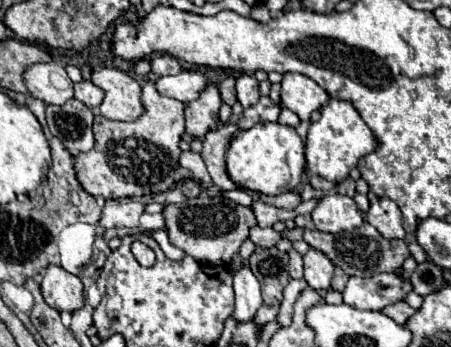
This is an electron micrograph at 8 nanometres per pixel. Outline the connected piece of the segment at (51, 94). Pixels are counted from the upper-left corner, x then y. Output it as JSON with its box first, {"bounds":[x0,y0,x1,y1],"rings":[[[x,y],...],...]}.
{"bounds":[22,62,74,106],"rings":[[[54,62],[46,64],[34,64],[22,72],[22,82],[26,84],[26,90],[42,100],[44,104],[56,104],[62,106],[70,98],[74,98],[74,88],[56,88],[52,82],[54,74]]]}

